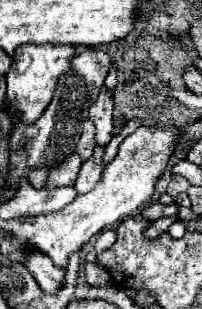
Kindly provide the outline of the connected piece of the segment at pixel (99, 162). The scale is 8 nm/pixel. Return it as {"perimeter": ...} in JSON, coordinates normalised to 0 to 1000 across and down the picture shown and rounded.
{"perimeter":[[[470,469],[460,508],[411,528],[401,560],[391,560],[381,586],[371,586],[371,618],[391,631],[441,625],[490,592],[490,573],[510,566],[510,502],[520,502],[520,482],[500,469]]]}

